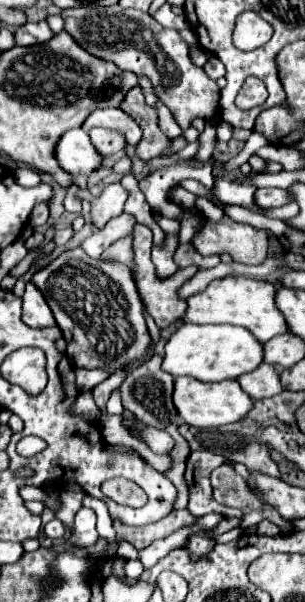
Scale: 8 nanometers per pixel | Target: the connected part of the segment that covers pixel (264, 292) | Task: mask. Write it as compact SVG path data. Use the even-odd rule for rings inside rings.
M227 277L227 279L221 279L221 281L213 281L203 293L187 299L189 307L183 315L183 321L187 321L187 323L241 325L241 327L253 331L253 335L257 335L257 339L261 339L261 343L267 343L269 339L289 331L289 327L285 325L283 313L277 311L275 291L277 291L277 287L273 283L259 281L259 279Z

